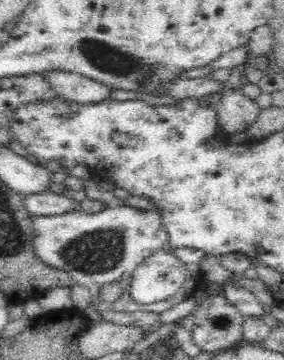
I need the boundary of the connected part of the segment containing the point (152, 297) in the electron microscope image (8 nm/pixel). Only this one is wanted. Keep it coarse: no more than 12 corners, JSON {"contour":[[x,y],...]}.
{"contour":[[160,249],[134,269],[130,296],[162,303],[188,277],[186,265]]}

